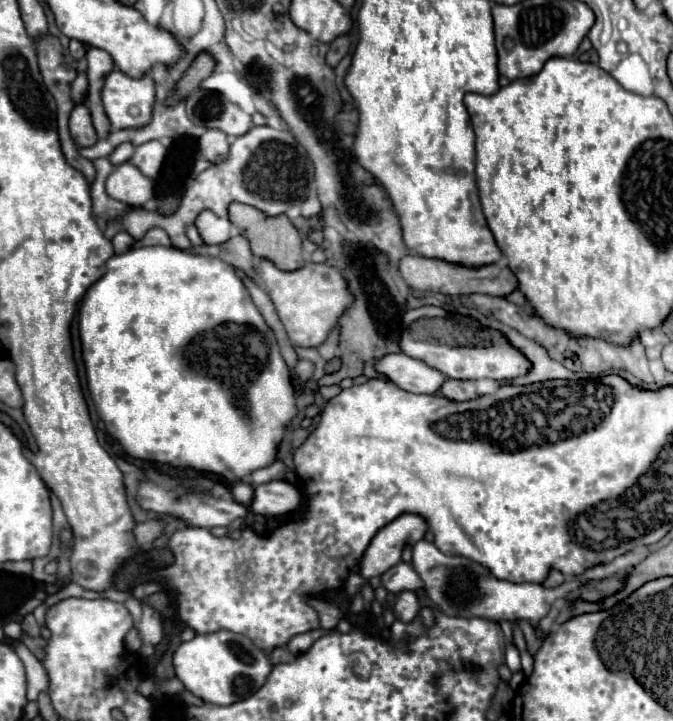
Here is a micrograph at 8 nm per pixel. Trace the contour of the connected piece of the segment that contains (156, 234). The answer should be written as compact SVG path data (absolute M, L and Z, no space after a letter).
M154 227L154 229L150 229L142 239L138 239L138 241L134 241L134 245L132 247L148 247L148 245L162 245L162 247L172 247L172 243L170 243L170 239L168 239L168 235L166 235L166 231L164 229L158 229L158 227Z

